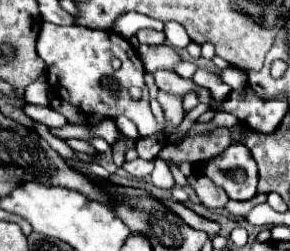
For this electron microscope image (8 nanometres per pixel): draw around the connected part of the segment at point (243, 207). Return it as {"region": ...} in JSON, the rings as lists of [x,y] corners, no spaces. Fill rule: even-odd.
{"region":[[[257,193],[255,197],[251,197],[251,199],[247,199],[247,201],[229,201],[229,203],[227,203],[227,211],[229,211],[231,215],[235,215],[235,217],[245,217],[255,205],[265,203],[265,201],[267,201],[267,195]]]}

